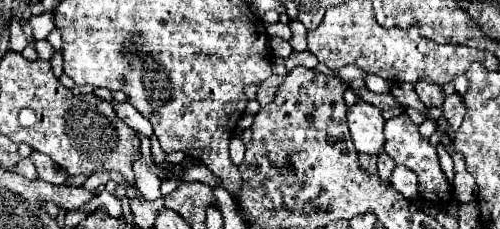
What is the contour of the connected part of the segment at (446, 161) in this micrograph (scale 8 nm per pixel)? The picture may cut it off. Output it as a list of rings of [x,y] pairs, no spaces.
[[[440,143],[440,145],[436,145],[436,151],[438,151],[438,157],[440,157],[440,165],[442,165],[442,171],[446,173],[446,177],[448,177],[448,181],[452,181],[454,179],[454,169],[452,169],[452,157],[448,155],[448,151],[446,151],[446,147]]]

